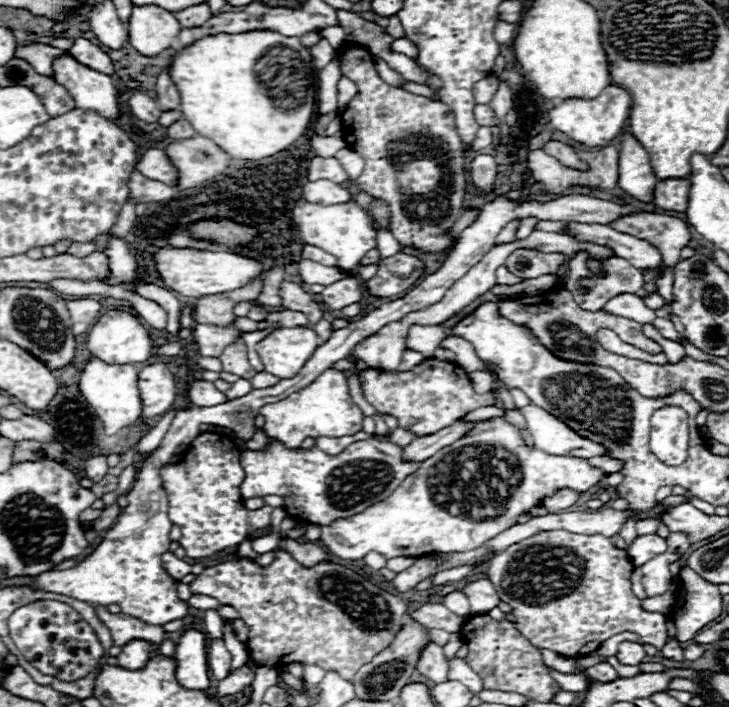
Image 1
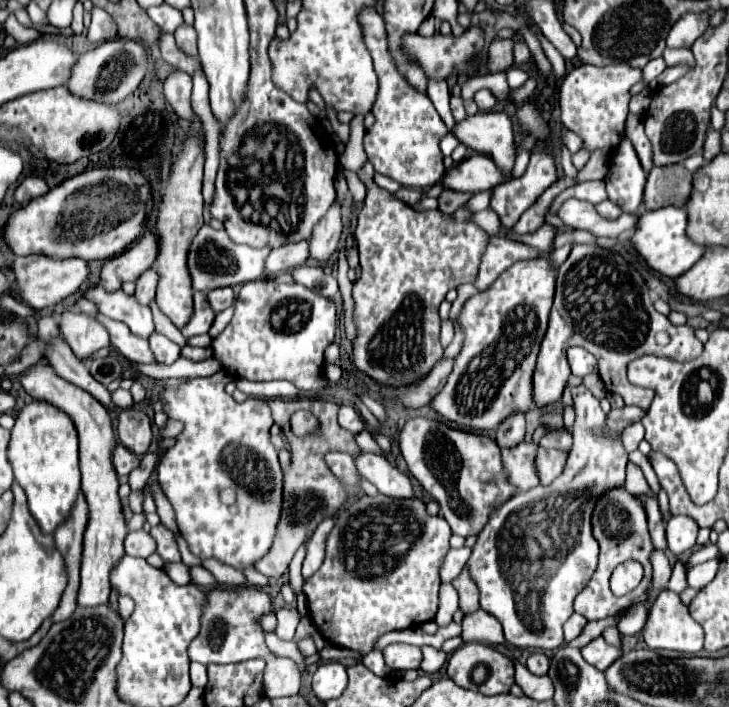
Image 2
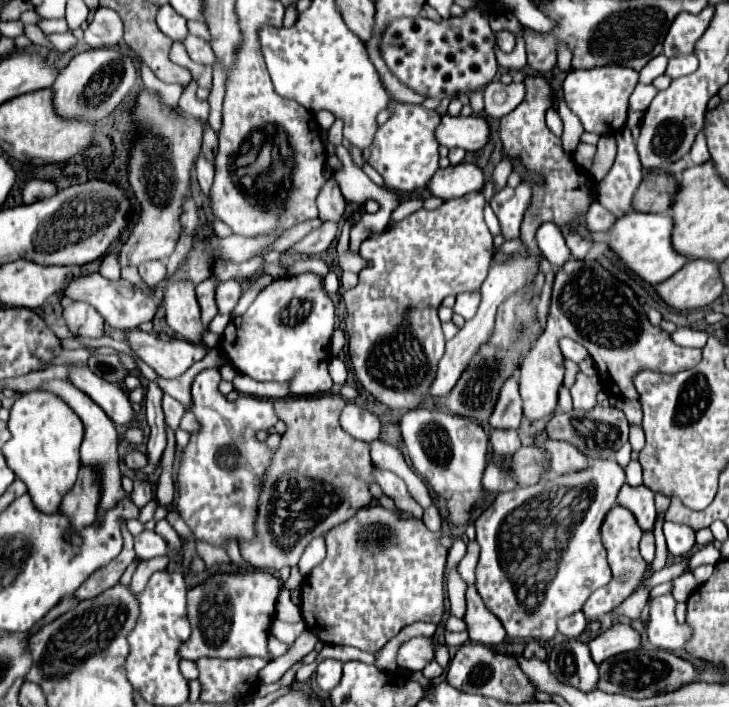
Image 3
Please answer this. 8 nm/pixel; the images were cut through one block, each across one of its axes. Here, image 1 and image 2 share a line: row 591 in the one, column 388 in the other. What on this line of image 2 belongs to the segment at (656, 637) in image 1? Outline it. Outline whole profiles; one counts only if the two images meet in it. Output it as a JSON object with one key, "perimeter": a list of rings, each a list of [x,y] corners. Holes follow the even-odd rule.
{"perimeter":[[[376,494],[376,496],[360,496],[354,500],[352,506],[346,506],[342,510],[342,514],[338,516],[334,528],[330,530],[328,538],[326,538],[326,558],[322,562],[322,566],[304,580],[302,584],[302,592],[308,596],[308,608],[310,608],[310,618],[316,626],[316,630],[324,636],[324,640],[338,644],[342,648],[350,648],[350,650],[358,650],[362,654],[368,654],[374,648],[374,642],[378,640],[380,634],[392,632],[392,630],[406,630],[406,628],[416,628],[428,620],[434,620],[436,612],[438,612],[438,588],[440,588],[440,576],[438,576],[438,568],[450,548],[448,540],[450,540],[452,532],[448,522],[442,516],[430,516],[426,512],[426,502],[420,496],[414,498],[386,498],[384,494]]]}

